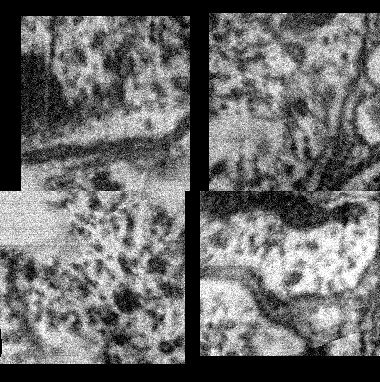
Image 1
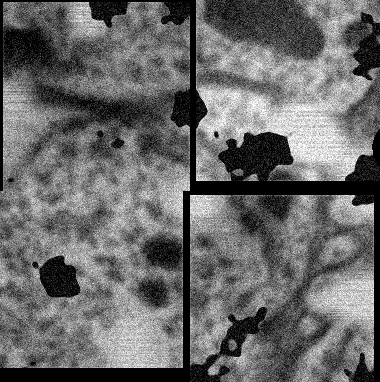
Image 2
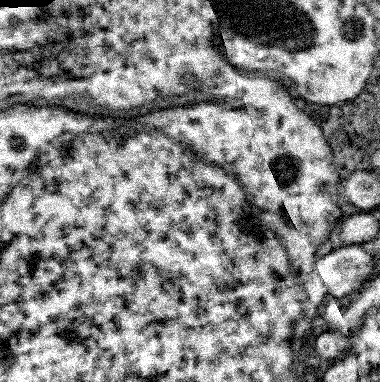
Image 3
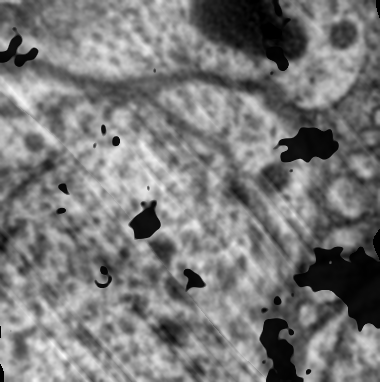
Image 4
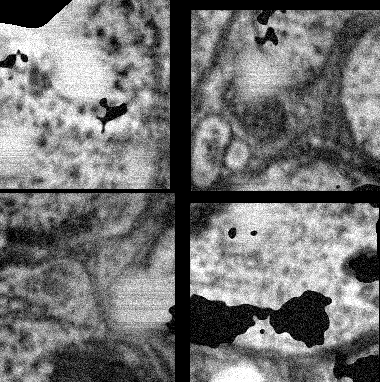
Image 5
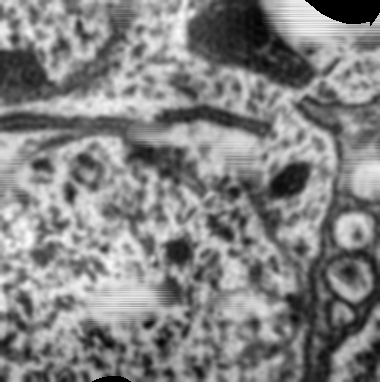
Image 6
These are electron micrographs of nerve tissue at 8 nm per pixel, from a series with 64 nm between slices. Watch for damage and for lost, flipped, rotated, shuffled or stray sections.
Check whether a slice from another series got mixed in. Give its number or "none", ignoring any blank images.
5

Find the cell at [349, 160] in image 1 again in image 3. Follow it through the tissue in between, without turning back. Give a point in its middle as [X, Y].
[329, 346]

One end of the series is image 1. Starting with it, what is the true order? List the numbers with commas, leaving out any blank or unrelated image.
1, 6, 2, 4, 3

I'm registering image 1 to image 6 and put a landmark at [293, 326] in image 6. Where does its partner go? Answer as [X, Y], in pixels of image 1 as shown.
[320, 159]

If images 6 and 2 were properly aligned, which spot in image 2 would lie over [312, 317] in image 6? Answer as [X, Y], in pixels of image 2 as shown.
[277, 338]

